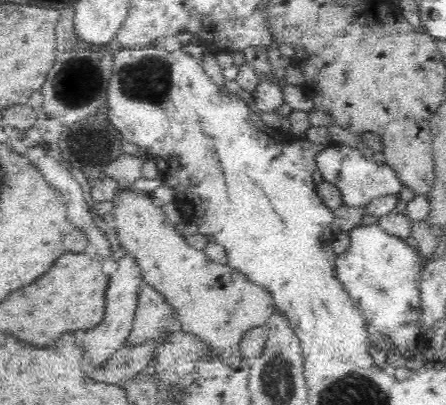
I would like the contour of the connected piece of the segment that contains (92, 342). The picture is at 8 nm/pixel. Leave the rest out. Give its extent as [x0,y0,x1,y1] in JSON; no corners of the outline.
[82,254,144,368]

